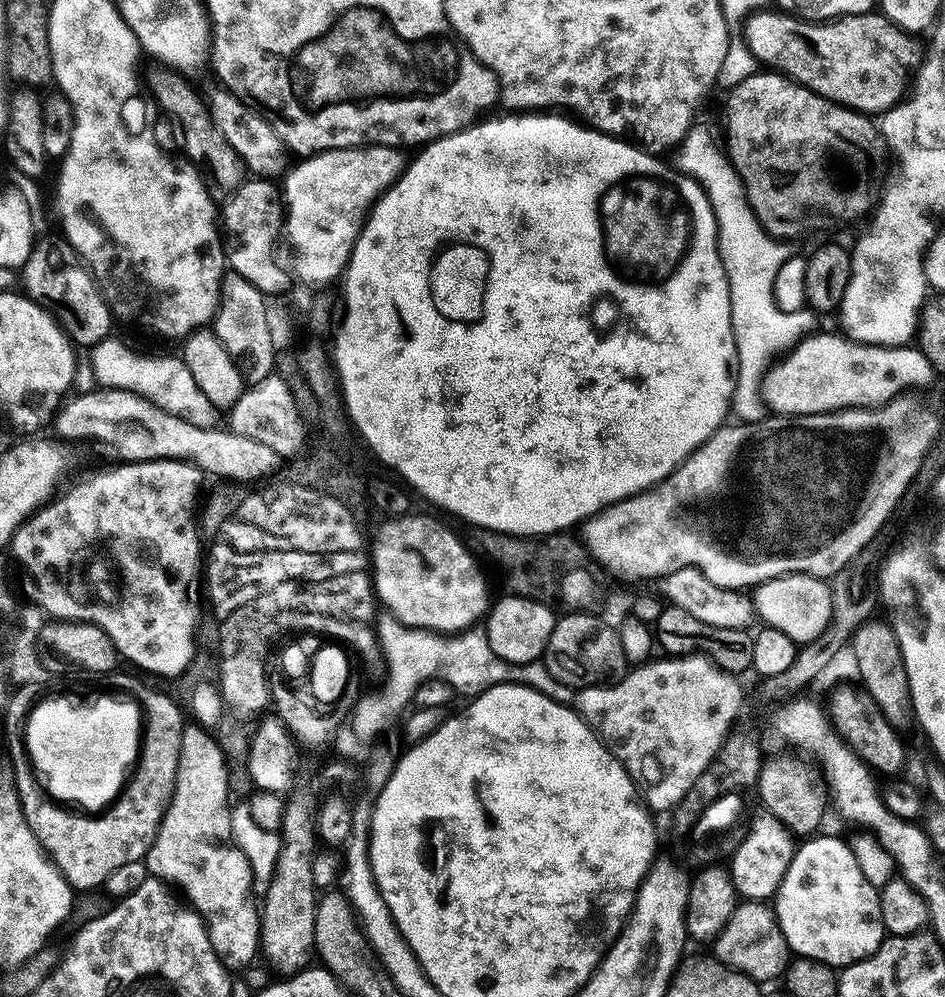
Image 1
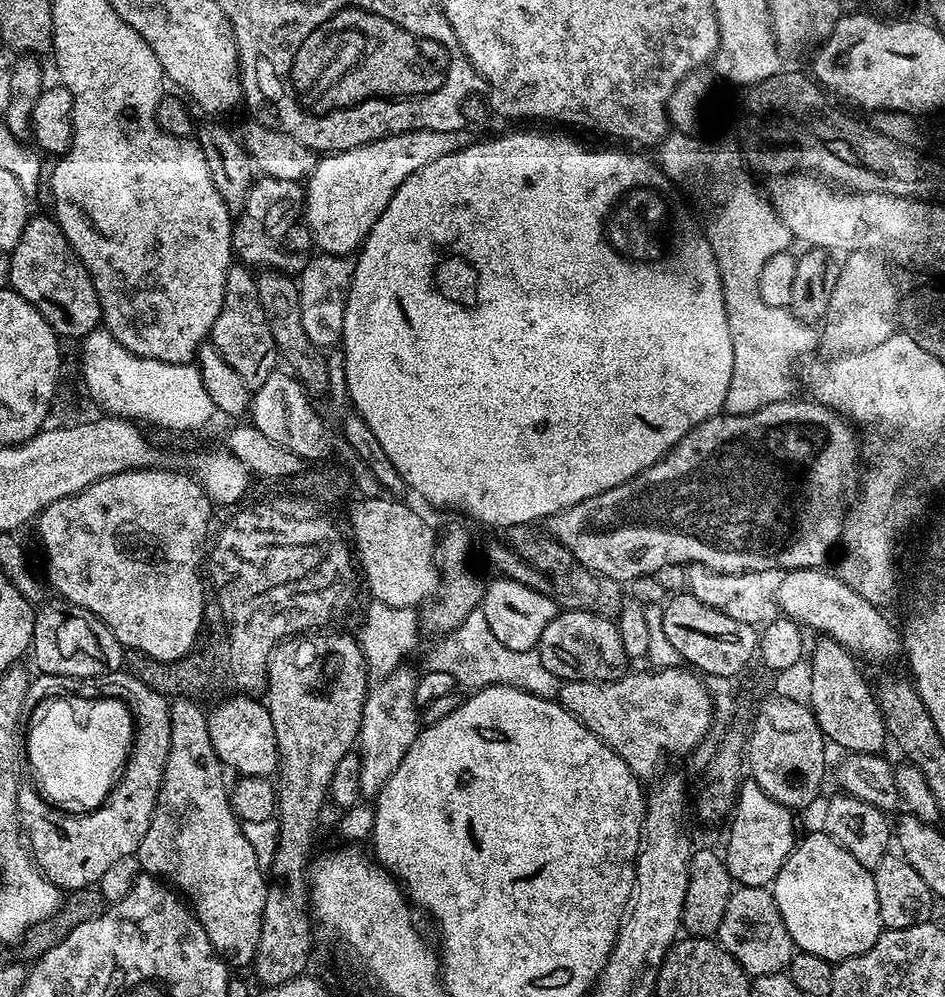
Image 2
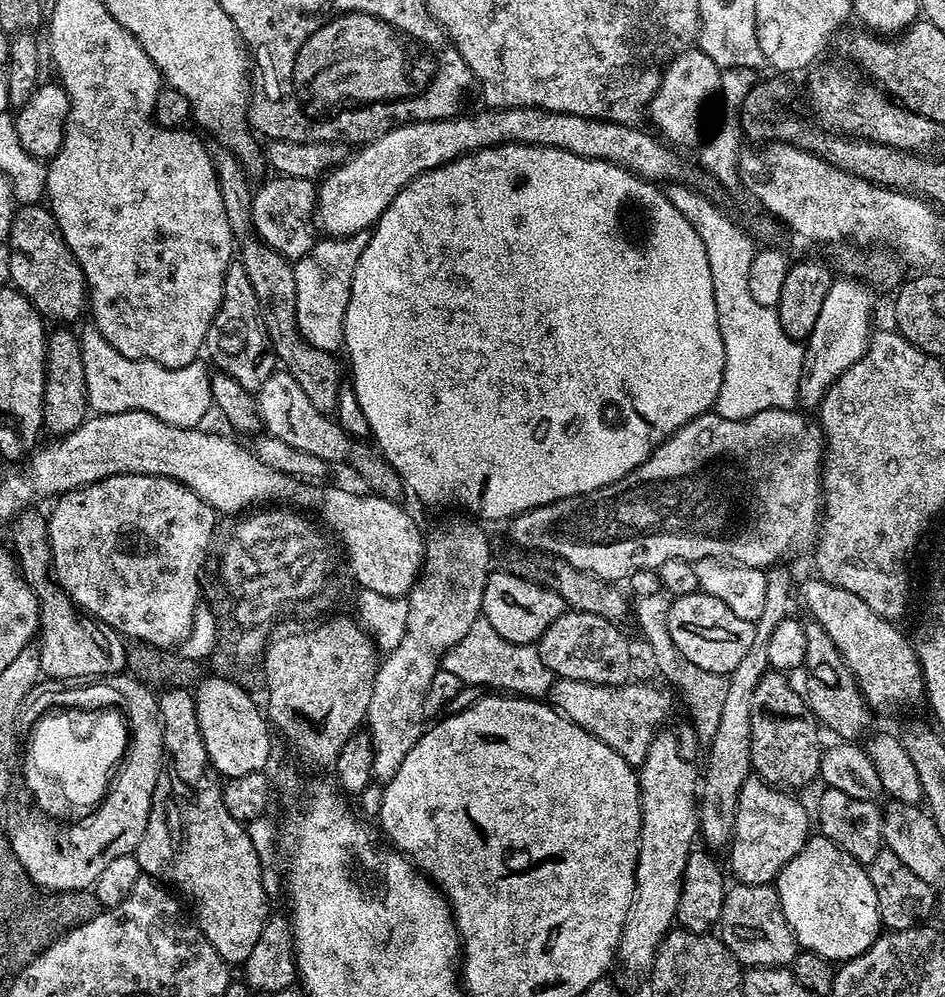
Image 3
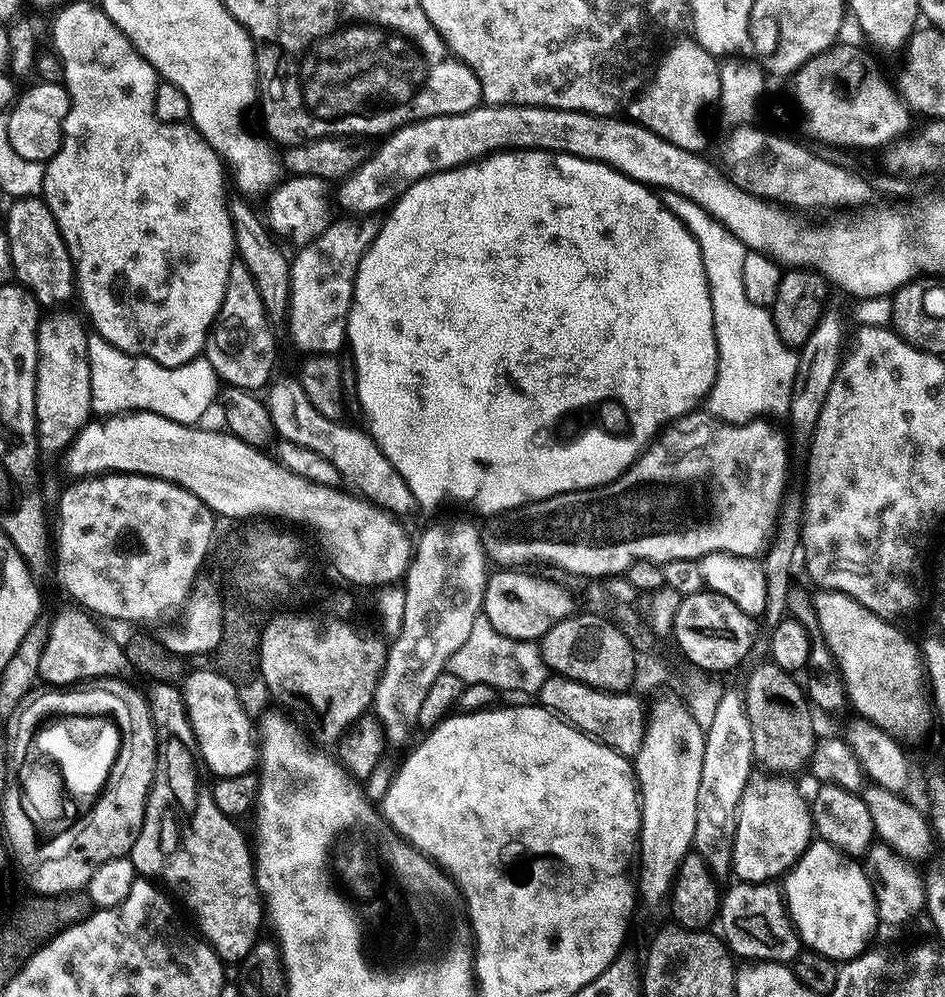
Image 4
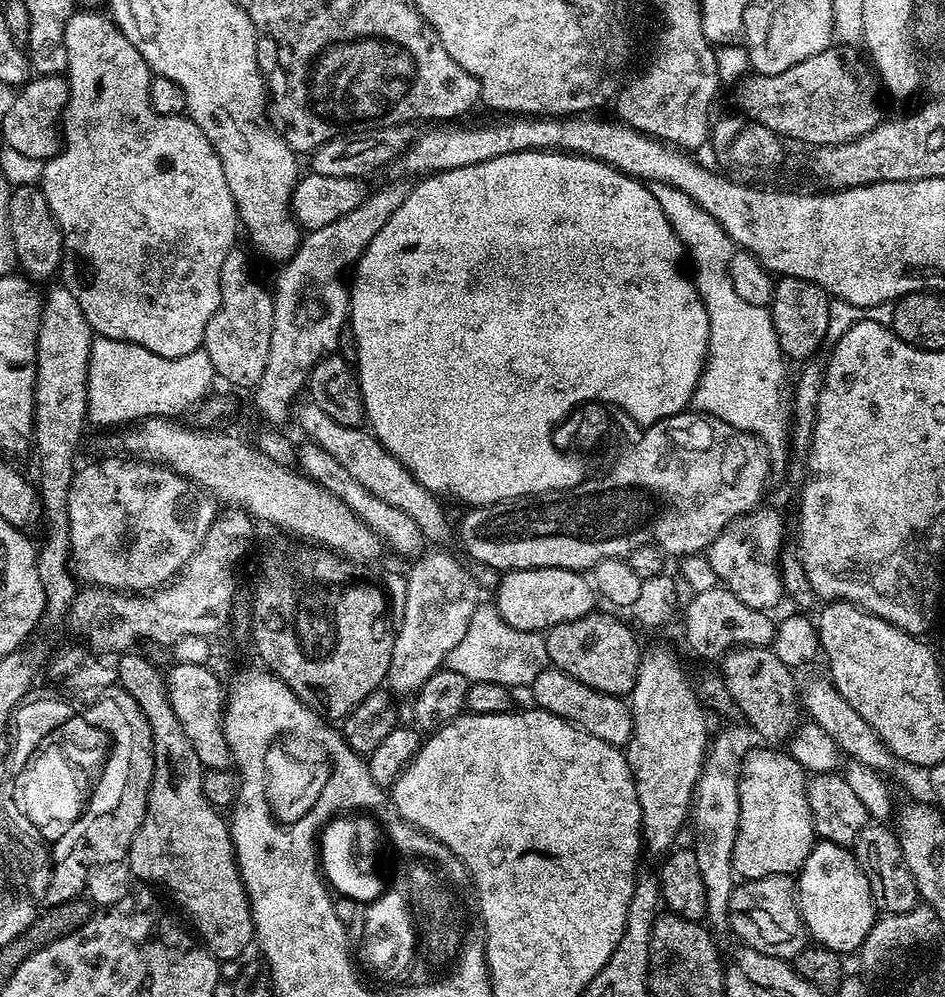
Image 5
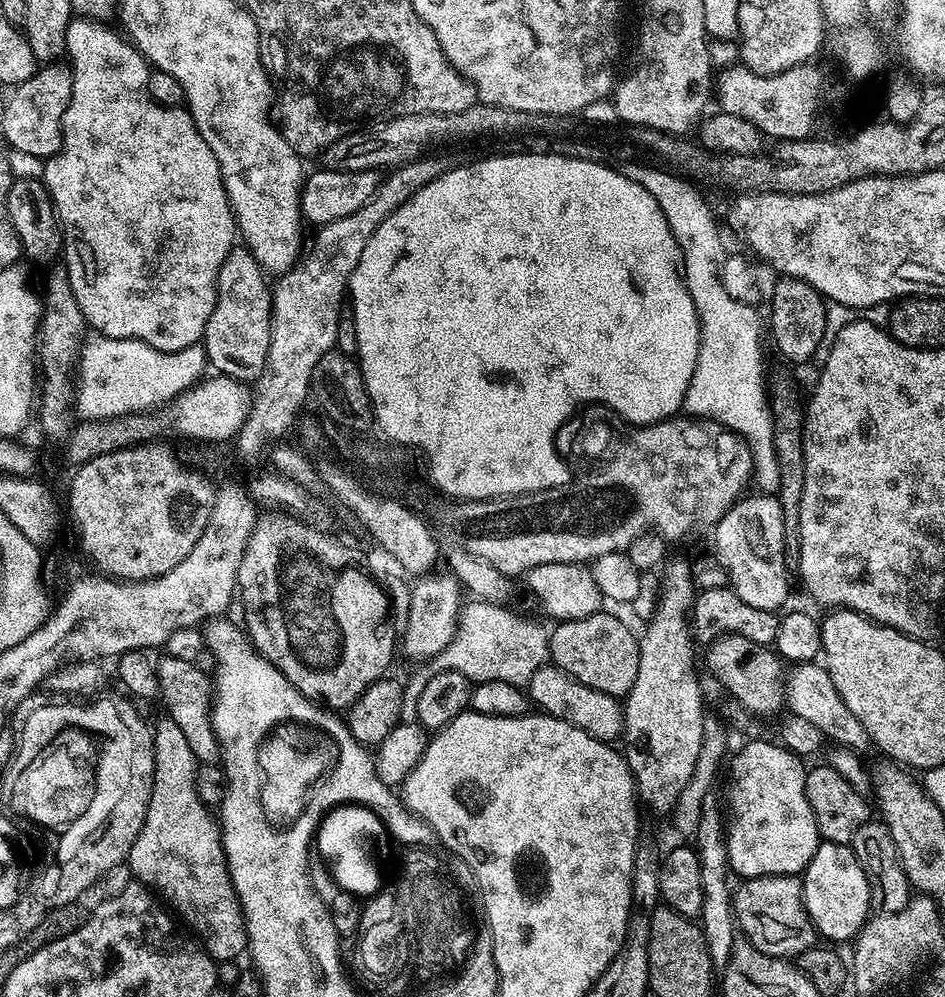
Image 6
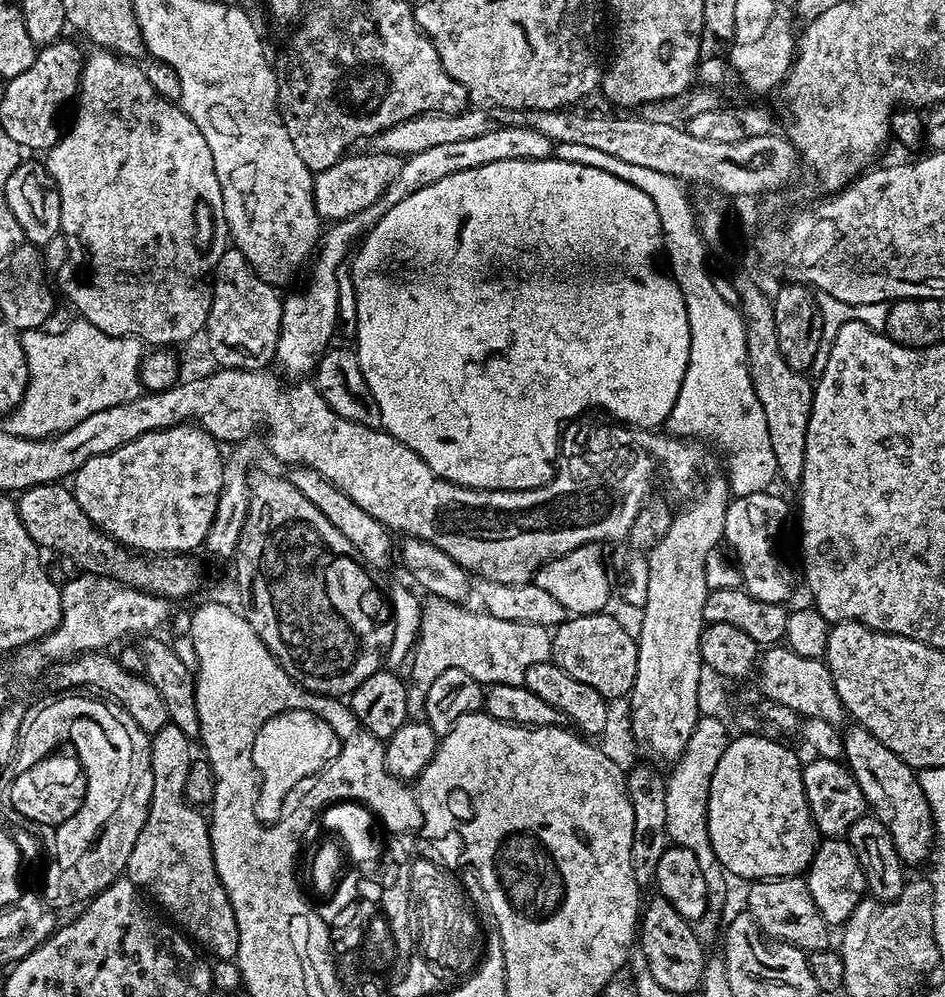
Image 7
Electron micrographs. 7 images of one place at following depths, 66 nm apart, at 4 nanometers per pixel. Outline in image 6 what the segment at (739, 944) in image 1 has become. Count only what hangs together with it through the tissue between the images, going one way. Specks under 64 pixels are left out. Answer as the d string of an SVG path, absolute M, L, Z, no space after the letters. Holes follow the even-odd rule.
M799 875L753 876L734 892L735 923L743 939L767 956L794 958L817 943L818 933L804 905L804 886Z

